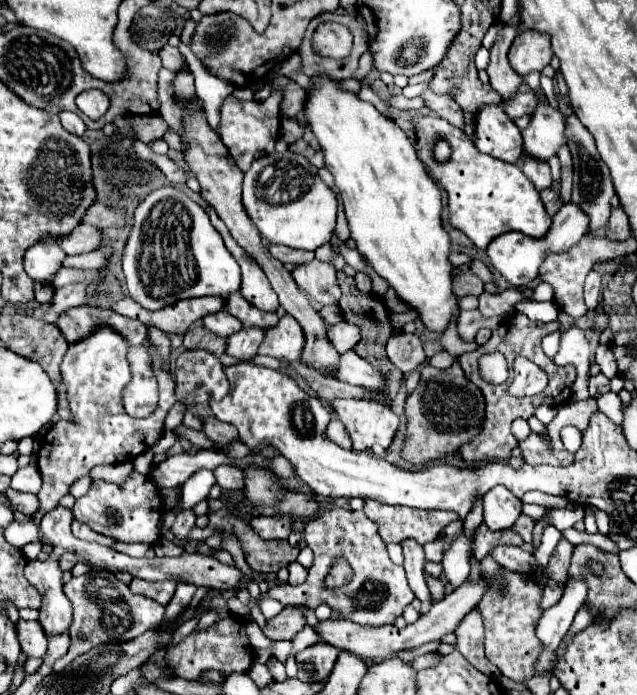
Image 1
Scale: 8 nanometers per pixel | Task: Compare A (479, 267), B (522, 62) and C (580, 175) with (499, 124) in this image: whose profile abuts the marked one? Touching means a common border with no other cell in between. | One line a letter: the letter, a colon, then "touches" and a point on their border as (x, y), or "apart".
A: apart
B: apart
C: apart

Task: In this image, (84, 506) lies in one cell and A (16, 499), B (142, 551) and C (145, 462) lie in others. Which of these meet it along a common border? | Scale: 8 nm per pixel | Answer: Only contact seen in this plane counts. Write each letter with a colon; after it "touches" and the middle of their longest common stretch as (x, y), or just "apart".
A: apart
B: touches (135, 542)
C: touches (140, 473)

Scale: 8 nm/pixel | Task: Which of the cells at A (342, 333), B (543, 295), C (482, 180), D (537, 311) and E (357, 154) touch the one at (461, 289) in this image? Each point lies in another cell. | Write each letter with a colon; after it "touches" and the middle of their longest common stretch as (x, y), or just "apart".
A: apart
B: apart
C: apart
D: apart
E: touches (452, 286)

